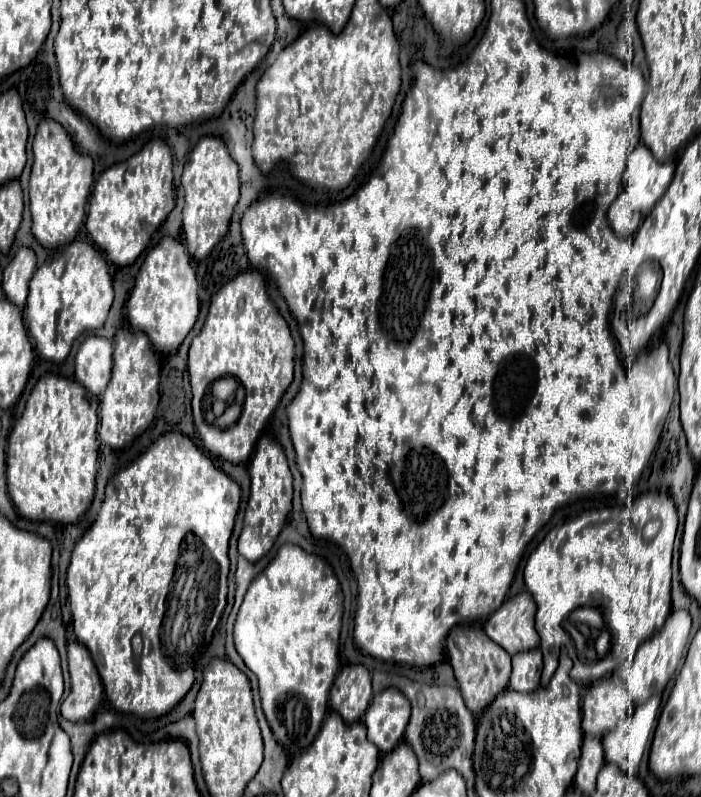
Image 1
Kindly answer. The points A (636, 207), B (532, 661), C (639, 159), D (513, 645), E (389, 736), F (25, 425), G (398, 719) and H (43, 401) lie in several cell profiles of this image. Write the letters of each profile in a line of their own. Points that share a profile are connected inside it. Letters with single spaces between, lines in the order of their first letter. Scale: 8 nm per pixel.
A C
B
D
E G
F H

